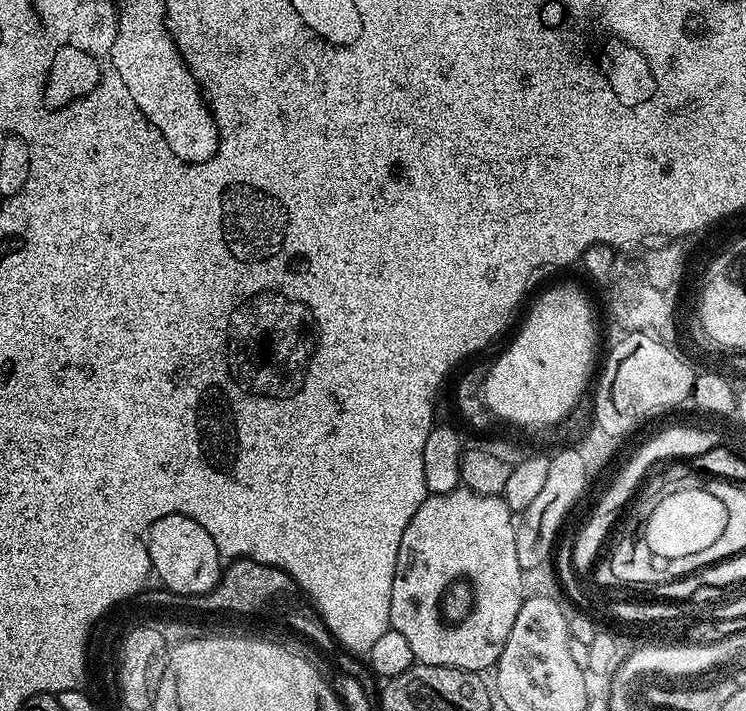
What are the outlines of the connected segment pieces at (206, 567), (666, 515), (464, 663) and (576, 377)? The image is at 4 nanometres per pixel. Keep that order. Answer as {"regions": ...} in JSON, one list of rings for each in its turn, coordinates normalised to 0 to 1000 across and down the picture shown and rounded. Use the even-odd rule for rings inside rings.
{"regions":[[[[244,723],[212,729],[198,744],[198,778],[208,814],[210,810],[221,828],[240,838],[271,837],[288,826],[298,803],[295,776],[298,782],[296,767],[287,762],[279,744]]],[[[946,686],[916,689],[901,693],[873,710],[869,733],[863,737],[861,757],[873,764],[871,776],[890,776],[890,782],[917,782],[917,776],[938,776],[944,765],[954,765],[960,759],[960,748],[971,743],[971,720],[965,720],[965,705],[957,695],[948,692]]],[[[614,685],[606,692],[591,698],[579,695],[560,712],[560,723],[550,729],[550,740],[544,740],[544,751],[539,751],[539,768],[534,768],[534,790],[528,807],[528,824],[523,830],[523,882],[534,886],[550,903],[554,924],[562,932],[598,937],[599,940],[618,940],[626,945],[647,947],[647,940],[658,941],[670,927],[673,914],[678,909],[678,897],[684,897],[684,885],[689,880],[689,869],[694,869],[694,858],[702,850],[704,800],[694,796],[694,778],[689,775],[692,761],[693,733],[689,723],[678,712],[674,696],[631,692],[625,685]]],[[[735,405],[714,425],[686,485],[653,519],[646,541],[649,570],[666,592],[677,591],[697,602],[735,602],[759,589],[776,565],[788,540],[798,501],[799,450],[794,446],[792,425],[772,405]]]]}

